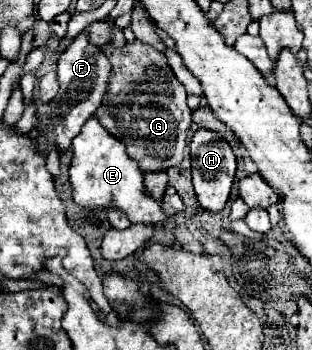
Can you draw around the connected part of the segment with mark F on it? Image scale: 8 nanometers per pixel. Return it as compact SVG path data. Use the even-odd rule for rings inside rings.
M83 32L61 54L57 64L59 64L59 68L57 68L57 80L59 80L57 96L53 98L53 102L37 104L37 108L35 108L37 124L33 130L37 132L37 136L41 134L45 138L45 142L37 142L37 150L41 150L41 154L47 154L51 150L67 152L71 148L71 140L79 134L81 126L93 116L97 106L101 106L105 88L109 82L109 74L111 74L109 60L105 58L105 54L99 52L97 46L93 46L87 40L87 36Z

